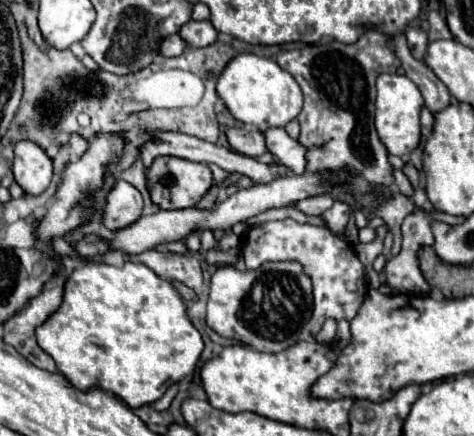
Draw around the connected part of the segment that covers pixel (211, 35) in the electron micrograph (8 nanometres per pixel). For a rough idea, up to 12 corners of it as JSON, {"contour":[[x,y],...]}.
{"contour":[[190,20],[180,36],[194,48],[210,46],[218,30],[210,20]]}

